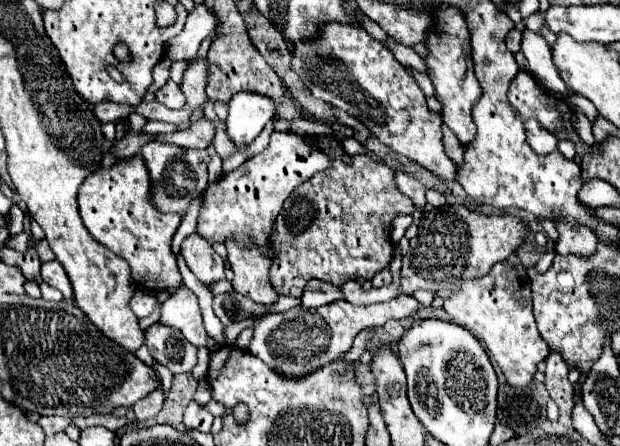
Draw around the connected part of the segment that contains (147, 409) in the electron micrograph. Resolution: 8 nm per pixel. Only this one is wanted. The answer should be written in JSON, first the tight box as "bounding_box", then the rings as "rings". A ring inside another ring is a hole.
{"bounding_box":[133,387,163,421],"rings":[[[157,387],[153,389],[147,397],[143,397],[141,401],[137,401],[133,405],[133,411],[137,415],[137,421],[147,421],[147,419],[153,419],[163,407],[163,387]]]}

